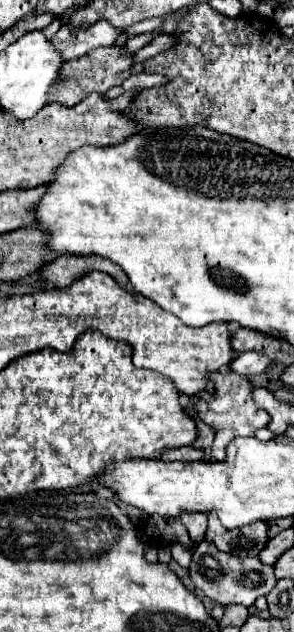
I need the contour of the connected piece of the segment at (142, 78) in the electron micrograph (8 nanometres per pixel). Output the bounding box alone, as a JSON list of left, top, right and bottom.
[124,73,168,91]

